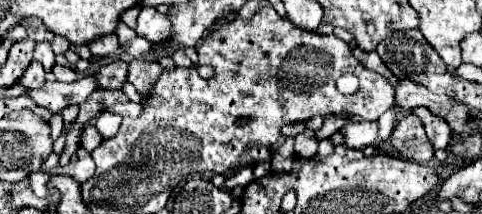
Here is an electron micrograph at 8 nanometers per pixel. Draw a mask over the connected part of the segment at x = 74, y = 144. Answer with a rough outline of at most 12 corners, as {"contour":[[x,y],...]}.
{"contour":[[75,123],[66,137],[65,151],[59,163],[67,163],[80,147],[79,131]]}

